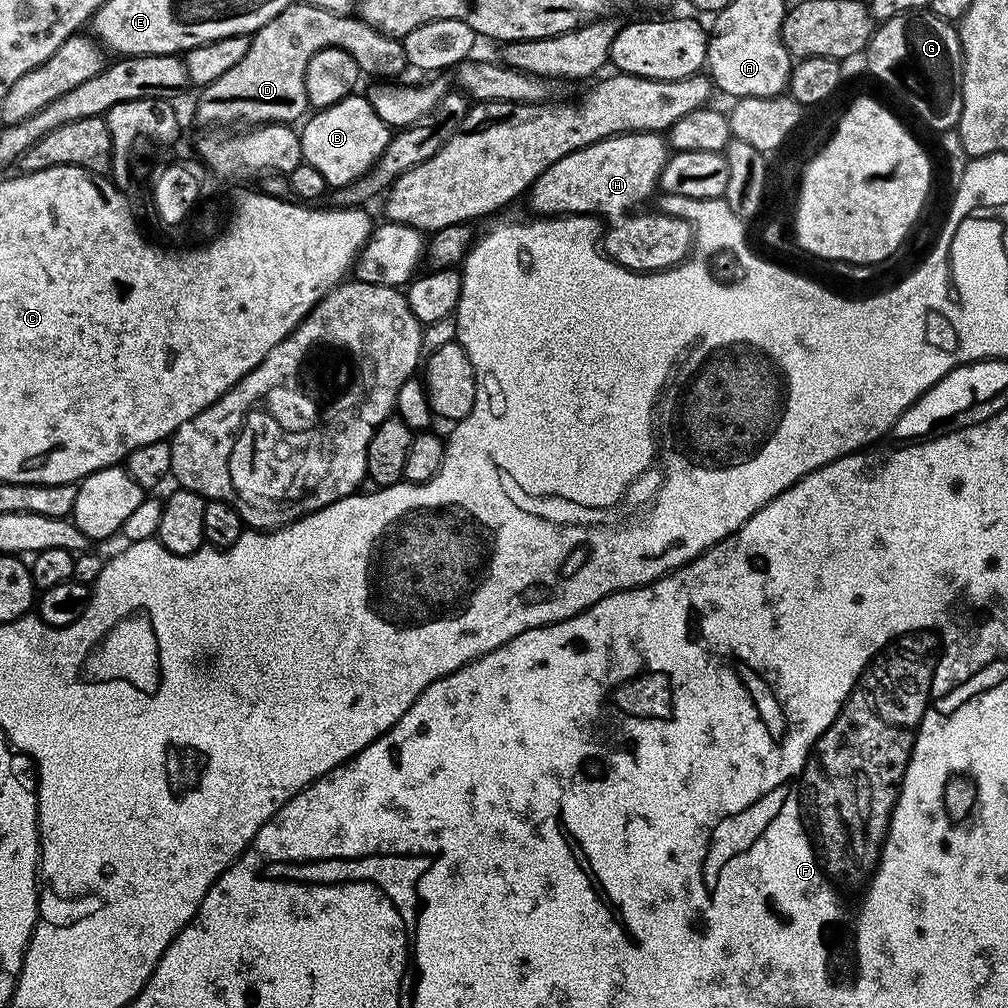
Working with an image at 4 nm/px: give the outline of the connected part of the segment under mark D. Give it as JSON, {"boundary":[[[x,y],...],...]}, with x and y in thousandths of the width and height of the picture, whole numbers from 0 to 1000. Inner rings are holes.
{"boundary":[[[292,2],[280,10],[264,26],[260,26],[247,39],[246,49],[233,65],[228,65],[220,77],[212,77],[212,81],[201,84],[198,100],[194,103],[194,119],[198,123],[290,123],[297,120],[307,110],[308,104],[304,97],[304,65],[312,54],[320,48],[337,48],[346,52],[351,62],[359,69],[364,63],[398,63],[402,63],[400,39],[384,36],[371,26],[357,19],[353,14],[328,12],[325,8],[316,8],[309,2]]]}

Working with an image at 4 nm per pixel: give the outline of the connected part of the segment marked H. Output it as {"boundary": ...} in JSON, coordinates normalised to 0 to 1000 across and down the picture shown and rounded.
{"boundary":[[[618,131],[603,139],[594,139],[577,149],[569,149],[569,153],[562,153],[562,157],[554,157],[550,165],[546,165],[529,182],[522,191],[522,199],[536,216],[548,216],[553,212],[574,212],[590,214],[601,225],[597,230],[597,249],[604,258],[613,264],[624,266],[626,270],[646,272],[659,270],[684,257],[688,246],[688,226],[682,217],[674,214],[662,214],[661,211],[627,210],[635,206],[652,189],[655,174],[665,154],[665,144],[653,131]]]}

